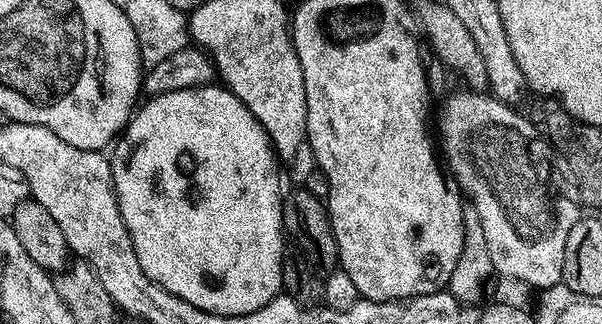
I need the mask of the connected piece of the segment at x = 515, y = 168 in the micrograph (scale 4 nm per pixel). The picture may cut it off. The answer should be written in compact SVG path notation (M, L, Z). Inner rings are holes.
M464 91L455 93L441 112L439 144L445 147L443 160L447 168L449 163L451 176L453 171L452 179L458 180L460 191L467 200L469 195L468 203L475 214L479 214L493 272L521 284L530 284L536 290L560 284L563 246L567 246L567 234L579 219L579 204L572 195L561 196L560 190L553 185L553 164L549 161L551 145L543 138L538 125L536 128L527 117L520 116L516 107L504 104L492 94Z

